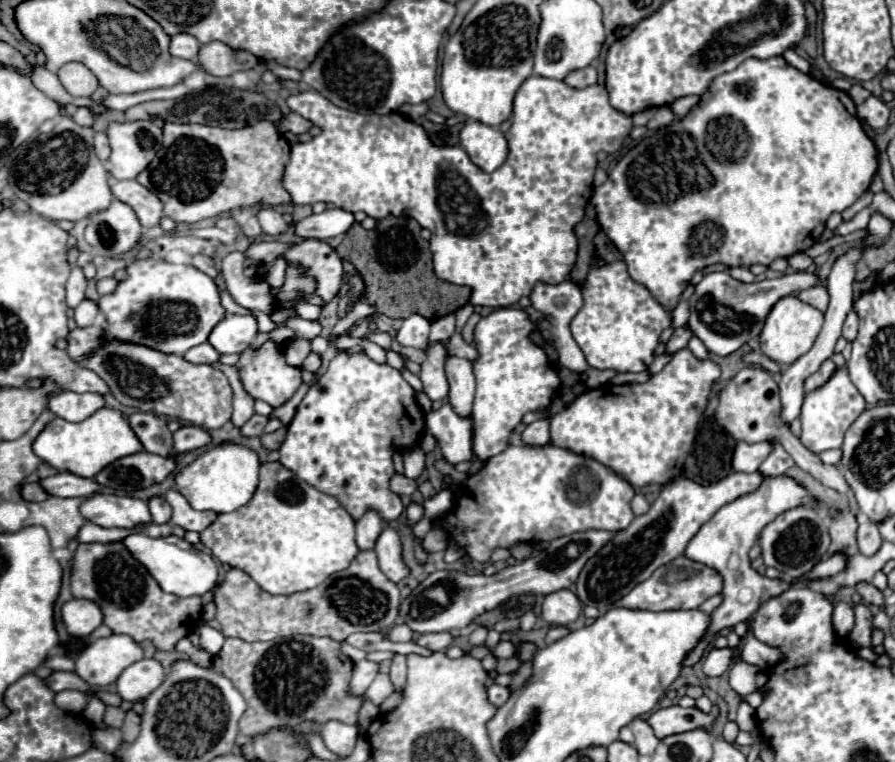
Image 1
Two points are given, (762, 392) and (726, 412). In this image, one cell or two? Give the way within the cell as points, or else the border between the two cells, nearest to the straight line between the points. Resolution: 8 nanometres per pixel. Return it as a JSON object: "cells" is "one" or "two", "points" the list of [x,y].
{"cells":"one","points":[[742,396]]}

